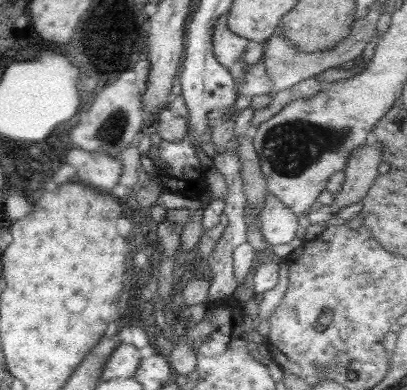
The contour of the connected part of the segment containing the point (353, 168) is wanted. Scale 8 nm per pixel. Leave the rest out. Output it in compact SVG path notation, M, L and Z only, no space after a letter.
M382 144L361 146L348 157L345 172L345 184L335 194L335 202L329 205L331 214L337 216L338 210L351 204L360 203L372 188L379 176L379 166L383 156Z

